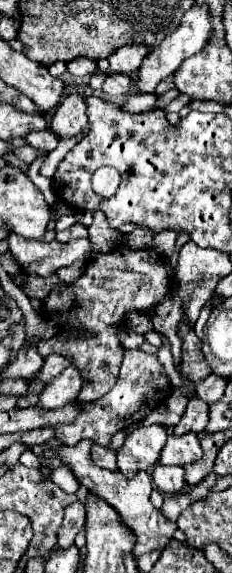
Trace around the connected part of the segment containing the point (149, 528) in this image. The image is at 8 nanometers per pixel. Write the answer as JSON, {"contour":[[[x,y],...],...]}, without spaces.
{"contour":[[[84,439],[84,441],[80,441],[74,447],[62,445],[60,449],[58,447],[50,447],[50,449],[56,451],[56,455],[58,455],[58,459],[60,459],[62,465],[70,467],[70,471],[80,481],[80,485],[84,485],[86,489],[90,489],[92,493],[96,493],[98,497],[102,497],[104,501],[108,501],[120,513],[122,521],[128,527],[132,527],[132,531],[136,531],[136,557],[140,557],[144,553],[150,553],[156,547],[164,549],[166,543],[172,539],[172,535],[176,531],[176,523],[170,523],[160,513],[160,509],[156,509],[150,503],[150,493],[152,493],[152,479],[150,479],[150,475],[146,471],[140,471],[134,479],[126,479],[122,473],[102,469],[102,467],[94,465],[94,461],[90,457],[91,446],[92,441]]]}

